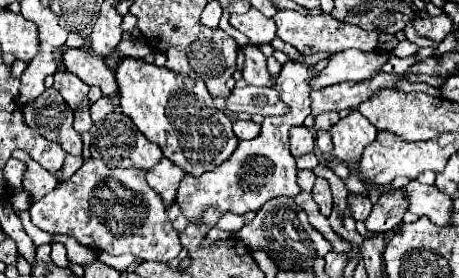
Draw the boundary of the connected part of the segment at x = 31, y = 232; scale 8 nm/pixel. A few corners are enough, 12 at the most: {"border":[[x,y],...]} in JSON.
{"border":[[29,211],[19,214],[23,228],[38,246],[49,243],[52,235],[34,226]]}

